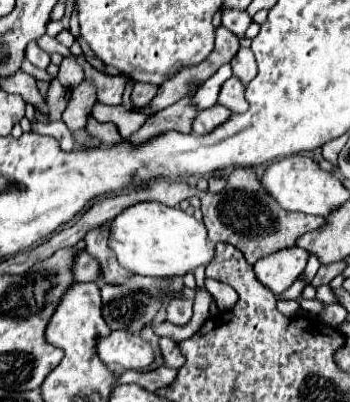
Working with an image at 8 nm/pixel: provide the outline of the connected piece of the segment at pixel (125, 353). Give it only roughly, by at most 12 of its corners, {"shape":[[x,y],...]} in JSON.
{"shape":[[137,333],[99,337],[107,367],[147,369],[153,349]]}

